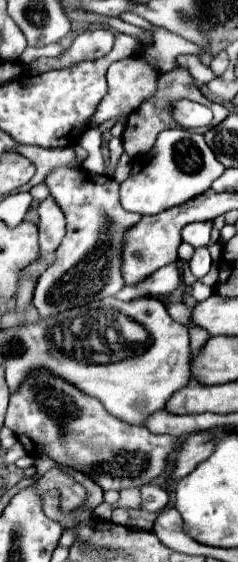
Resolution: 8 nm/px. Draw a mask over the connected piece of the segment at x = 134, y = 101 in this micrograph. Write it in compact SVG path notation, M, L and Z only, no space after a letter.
M130 56L130 58L114 62L108 68L108 88L110 88L110 92L104 96L102 104L98 106L96 114L92 116L90 126L98 126L98 124L102 124L102 122L106 122L110 118L134 112L146 98L150 98L154 94L154 90L156 90L156 76L158 74L140 56Z

